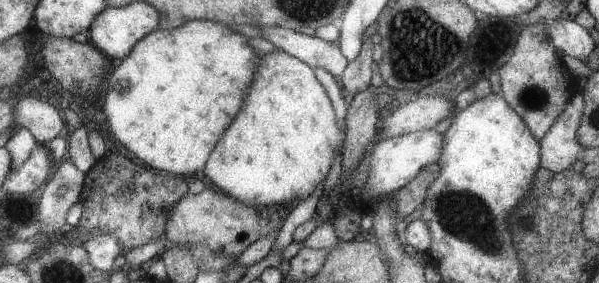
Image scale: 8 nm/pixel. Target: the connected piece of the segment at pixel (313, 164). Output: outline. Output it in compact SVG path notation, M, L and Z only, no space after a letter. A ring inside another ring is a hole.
M277 49L260 58L259 70L256 70L255 81L248 90L247 98L244 98L243 109L235 115L235 121L227 127L211 157L206 160L204 180L244 204L271 206L284 205L298 198L303 201L330 172L334 152L342 151L344 133L336 122L336 114L324 86L316 80L314 69Z

